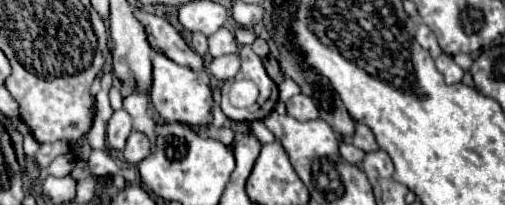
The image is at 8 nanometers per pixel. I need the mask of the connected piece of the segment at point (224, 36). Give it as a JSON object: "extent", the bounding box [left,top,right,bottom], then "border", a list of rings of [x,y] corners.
{"extent":[209,28,239,58],"border":[[[221,28],[209,36],[209,54],[213,58],[223,56],[223,54],[237,54],[237,52],[239,52],[239,46],[229,28]]]}

